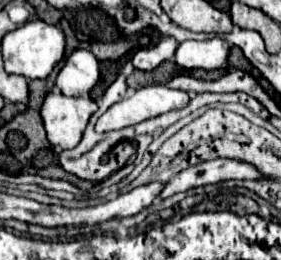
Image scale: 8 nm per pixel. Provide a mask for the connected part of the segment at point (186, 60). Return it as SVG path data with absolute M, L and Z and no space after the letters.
M220 37L206 41L184 41L176 49L176 63L184 69L220 69L228 59L228 43Z

